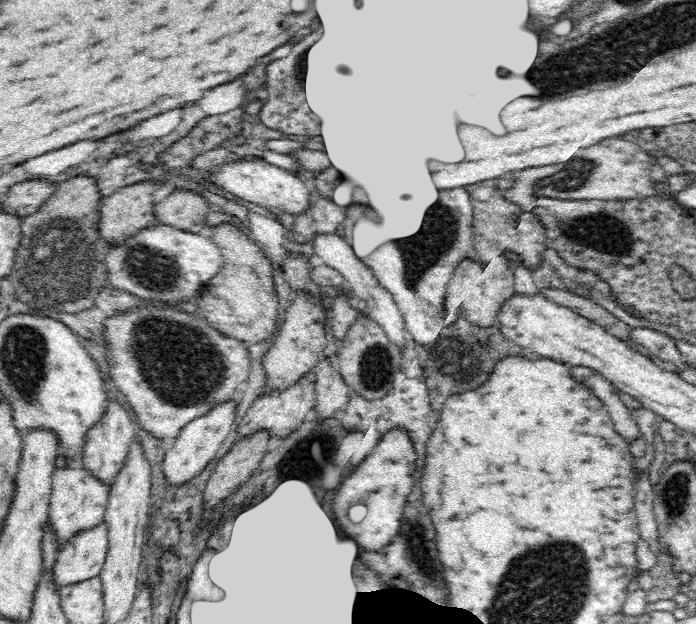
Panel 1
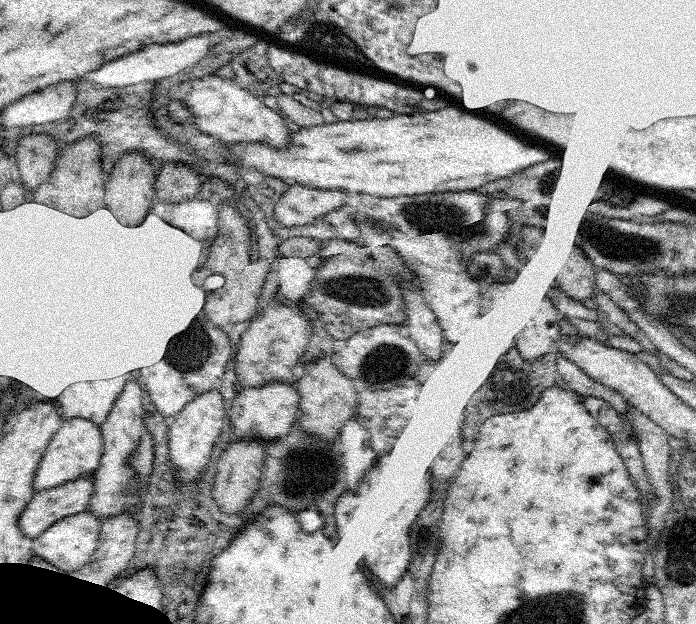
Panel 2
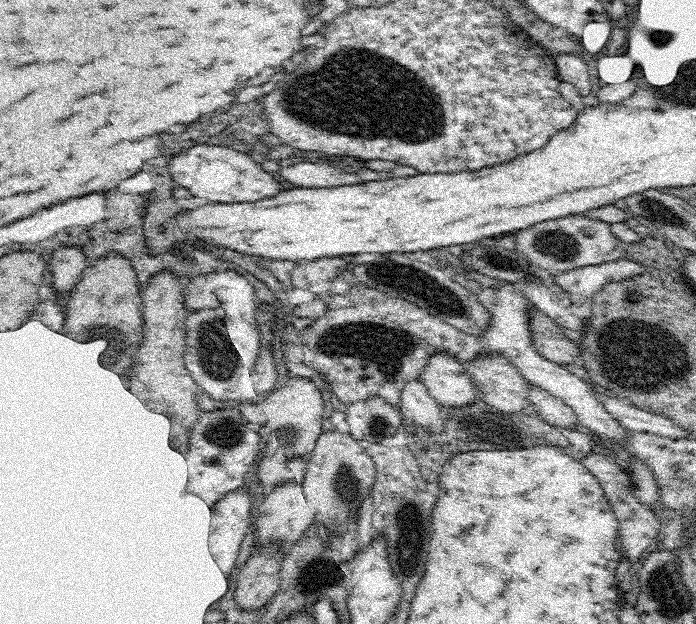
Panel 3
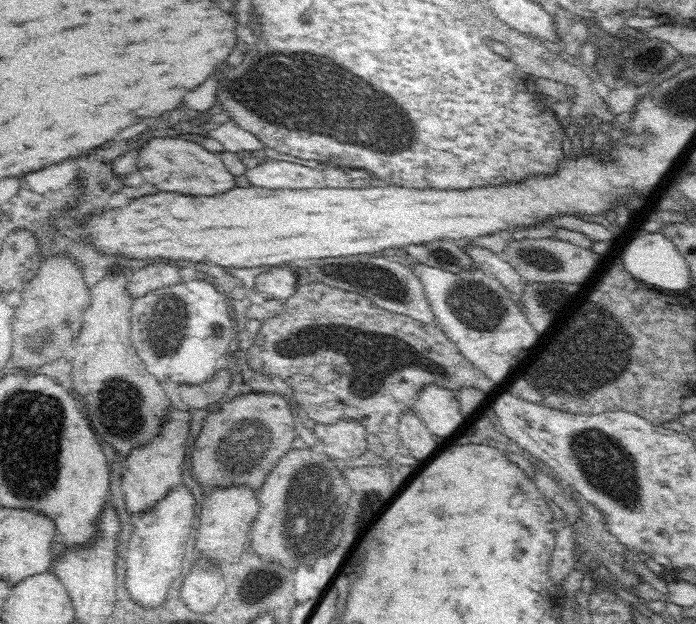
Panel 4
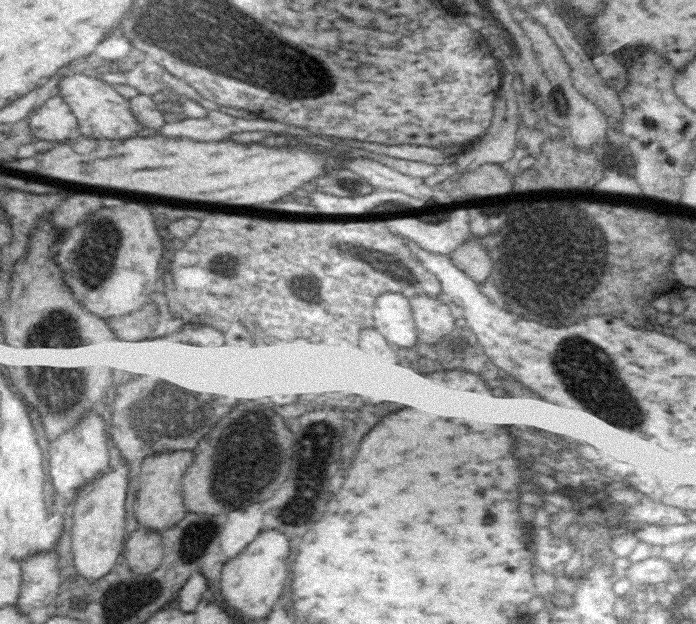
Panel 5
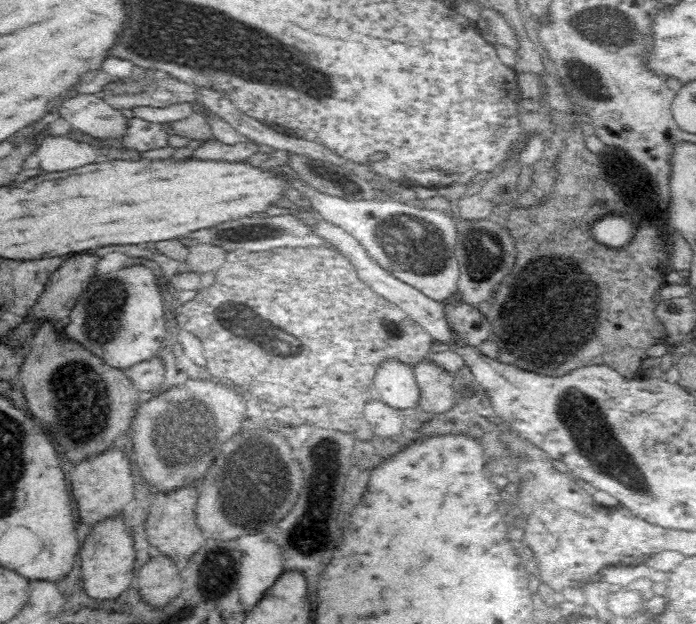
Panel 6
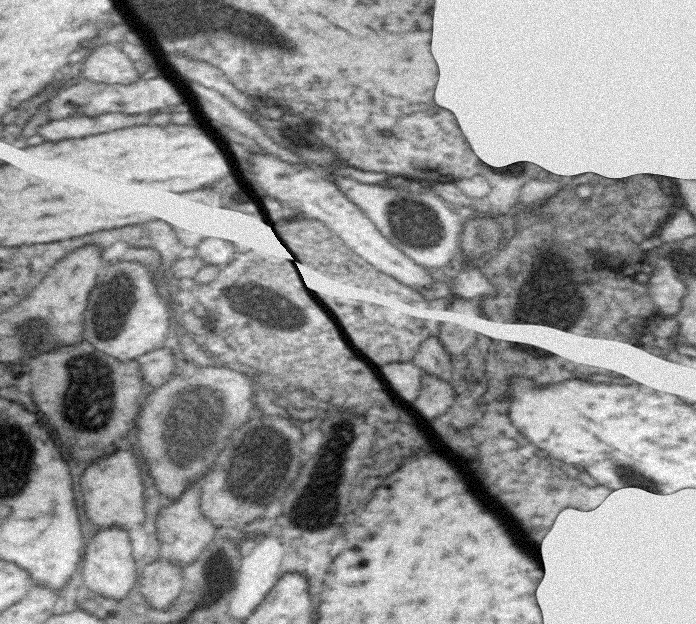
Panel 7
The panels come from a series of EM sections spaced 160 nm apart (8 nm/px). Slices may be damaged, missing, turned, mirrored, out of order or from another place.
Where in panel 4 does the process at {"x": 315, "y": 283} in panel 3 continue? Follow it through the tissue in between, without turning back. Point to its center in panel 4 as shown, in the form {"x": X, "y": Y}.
{"x": 277, "y": 283}

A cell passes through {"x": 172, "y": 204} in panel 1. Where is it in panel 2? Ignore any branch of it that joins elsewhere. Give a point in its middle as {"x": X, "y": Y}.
{"x": 173, "y": 182}

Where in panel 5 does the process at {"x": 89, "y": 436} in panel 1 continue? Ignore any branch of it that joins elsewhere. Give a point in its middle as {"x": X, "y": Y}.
{"x": 39, "y": 577}

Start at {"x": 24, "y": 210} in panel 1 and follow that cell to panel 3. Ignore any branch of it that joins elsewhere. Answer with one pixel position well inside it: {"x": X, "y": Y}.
{"x": 64, "y": 267}

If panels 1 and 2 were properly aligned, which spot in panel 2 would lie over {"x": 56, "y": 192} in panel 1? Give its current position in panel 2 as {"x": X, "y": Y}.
{"x": 90, "y": 152}

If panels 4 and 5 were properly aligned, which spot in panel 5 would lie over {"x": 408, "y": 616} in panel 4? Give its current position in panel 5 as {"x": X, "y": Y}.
{"x": 392, "y": 565}

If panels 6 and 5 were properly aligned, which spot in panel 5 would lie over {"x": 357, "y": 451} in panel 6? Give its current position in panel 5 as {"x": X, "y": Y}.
{"x": 332, "y": 424}

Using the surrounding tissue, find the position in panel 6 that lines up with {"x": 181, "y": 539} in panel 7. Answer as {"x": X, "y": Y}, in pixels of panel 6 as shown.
{"x": 157, "y": 544}

